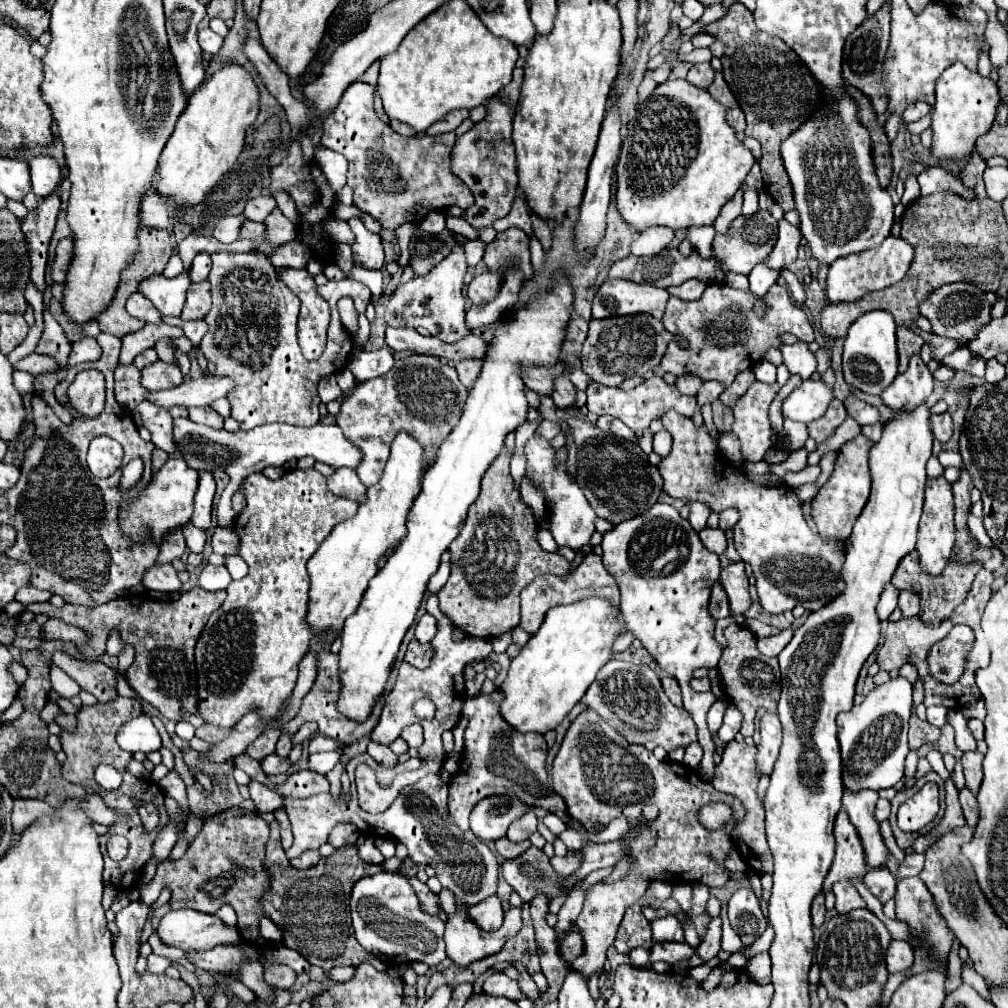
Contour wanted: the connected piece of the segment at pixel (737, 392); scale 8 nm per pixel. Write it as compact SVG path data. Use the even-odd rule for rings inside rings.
M748 368L748 370L744 370L744 372L740 372L736 378L734 378L734 382L720 394L720 402L724 404L724 406L728 406L728 408L732 408L736 402L738 402L738 398L748 390L748 386L754 382L754 372Z

